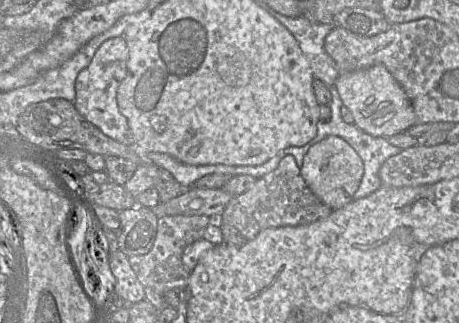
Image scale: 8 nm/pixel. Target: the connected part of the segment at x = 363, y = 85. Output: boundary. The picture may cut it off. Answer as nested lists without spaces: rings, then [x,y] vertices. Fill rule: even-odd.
[[[384,65],[341,74],[334,86],[343,106],[353,115],[354,124],[371,136],[390,137],[405,132],[417,123],[411,100]]]

